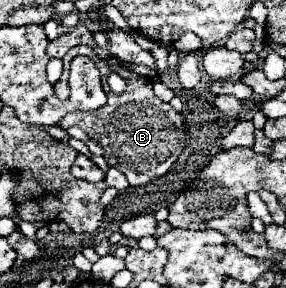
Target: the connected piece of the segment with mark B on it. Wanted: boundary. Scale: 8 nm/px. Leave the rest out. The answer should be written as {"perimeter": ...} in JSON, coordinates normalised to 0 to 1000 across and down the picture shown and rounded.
{"perimeter":[[[262,160],[234,181],[234,194],[220,194],[220,253],[213,278],[192,292],[192,326],[206,340],[234,340],[248,201],[276,194],[276,188],[311,194],[339,222],[339,236],[353,250],[367,326],[374,326],[374,361],[325,389],[248,389],[206,424],[206,438],[220,451],[234,451],[248,438],[276,438],[325,486],[353,493],[367,514],[374,569],[416,583],[444,611],[444,632],[458,646],[521,639],[521,632],[577,611],[598,590],[598,458],[626,458],[626,396],[605,375],[591,382],[591,361],[577,361],[535,333],[521,271],[451,250],[444,236],[402,243],[444,285],[437,319],[430,326],[388,319],[374,299],[374,264],[381,264],[374,222],[325,181],[325,167],[304,167],[304,160]]]}

